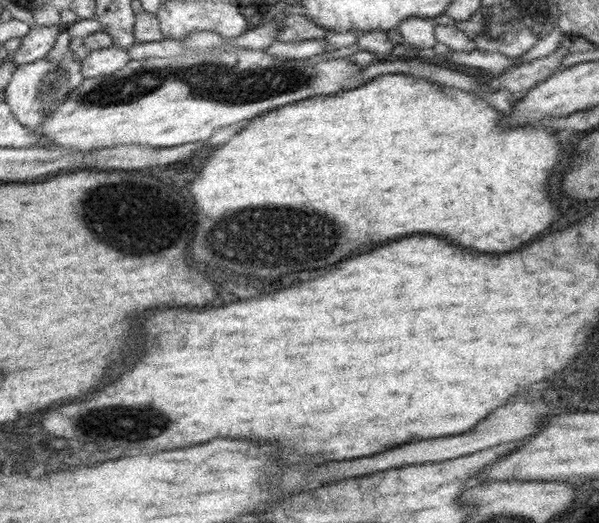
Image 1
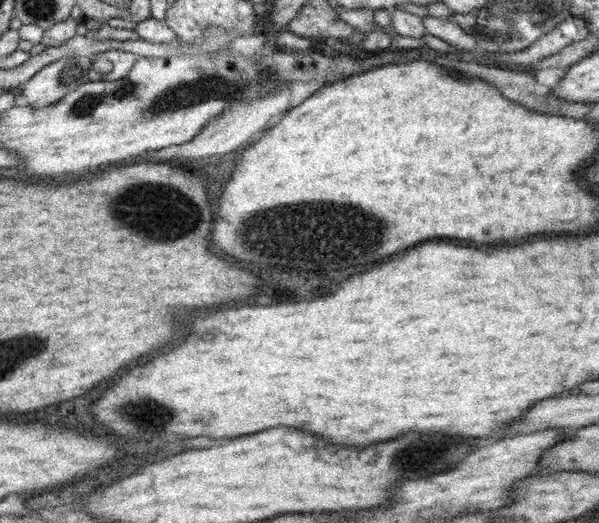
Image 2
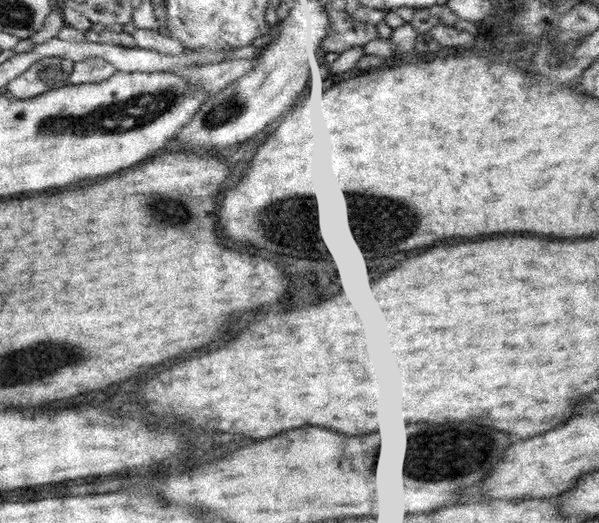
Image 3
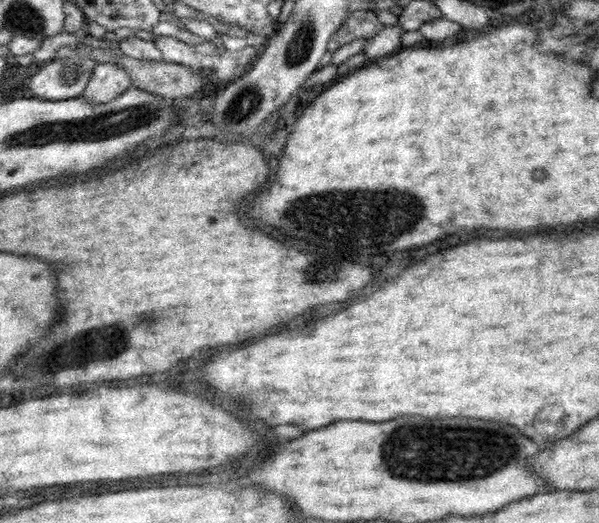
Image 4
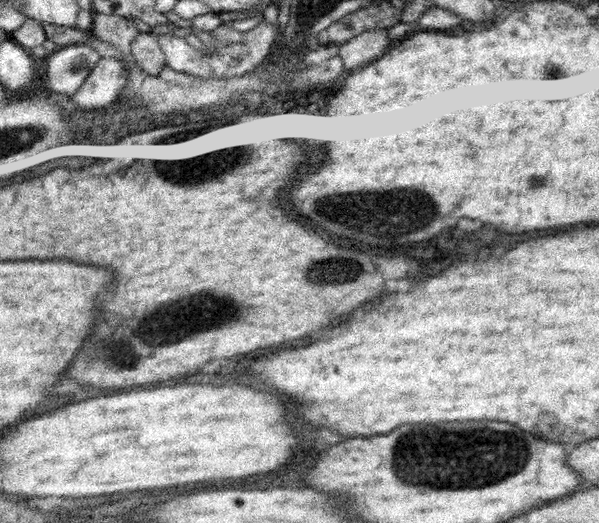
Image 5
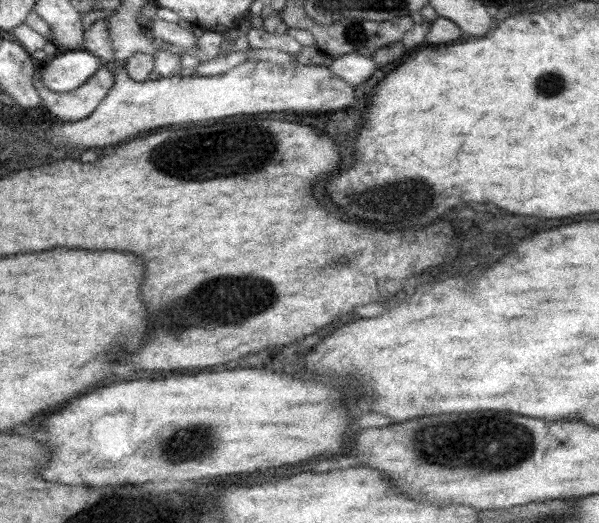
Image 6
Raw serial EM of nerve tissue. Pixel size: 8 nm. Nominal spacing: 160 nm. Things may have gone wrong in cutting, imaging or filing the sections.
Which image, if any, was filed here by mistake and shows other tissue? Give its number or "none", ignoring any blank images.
none

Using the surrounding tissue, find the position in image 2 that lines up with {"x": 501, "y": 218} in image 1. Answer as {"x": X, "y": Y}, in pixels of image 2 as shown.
{"x": 506, "y": 215}

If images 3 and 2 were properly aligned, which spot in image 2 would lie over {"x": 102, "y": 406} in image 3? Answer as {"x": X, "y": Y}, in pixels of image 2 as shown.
{"x": 113, "y": 402}

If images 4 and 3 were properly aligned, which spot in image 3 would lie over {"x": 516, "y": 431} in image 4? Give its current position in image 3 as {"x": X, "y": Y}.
{"x": 518, "y": 427}

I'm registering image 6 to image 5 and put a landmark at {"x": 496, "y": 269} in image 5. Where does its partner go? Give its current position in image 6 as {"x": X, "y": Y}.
{"x": 498, "y": 262}

